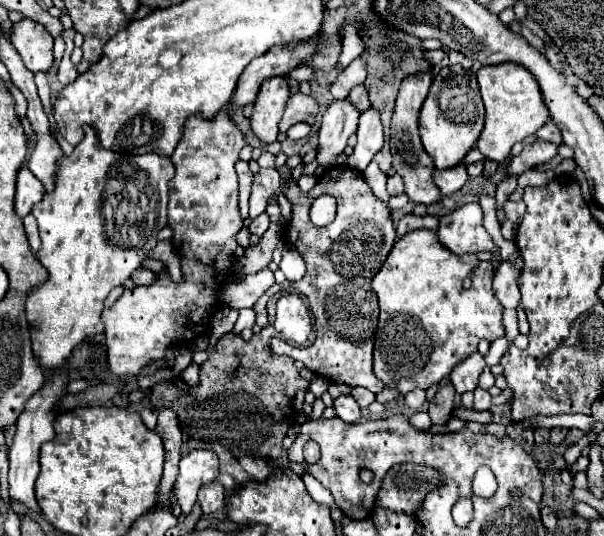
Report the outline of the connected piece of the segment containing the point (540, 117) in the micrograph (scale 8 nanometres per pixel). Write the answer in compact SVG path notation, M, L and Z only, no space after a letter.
M502 62L492 66L482 66L476 72L478 86L482 92L482 100L486 106L486 124L482 130L482 136L476 142L476 148L490 160L502 164L508 160L510 150L516 142L522 142L526 136L536 134L546 120L548 120L548 108L542 104L542 92L536 84L532 72L528 72L520 64Z

